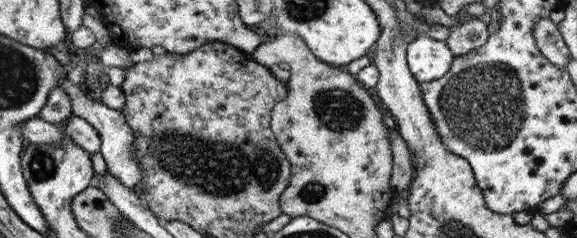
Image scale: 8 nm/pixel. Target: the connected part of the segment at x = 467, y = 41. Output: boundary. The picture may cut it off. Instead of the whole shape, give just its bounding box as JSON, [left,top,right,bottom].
[444,17,488,57]

